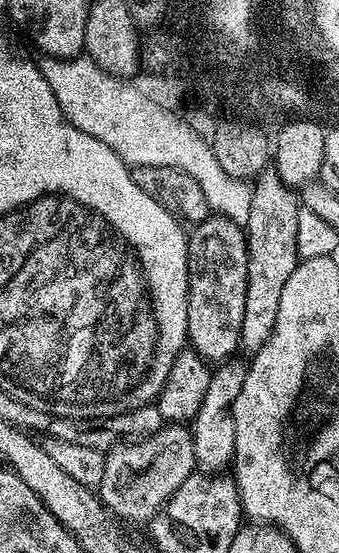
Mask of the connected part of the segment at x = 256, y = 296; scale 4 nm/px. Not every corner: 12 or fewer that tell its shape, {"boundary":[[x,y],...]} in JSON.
{"boundary":[[267,167],[254,179],[240,345],[271,337],[300,260],[300,202]]}

